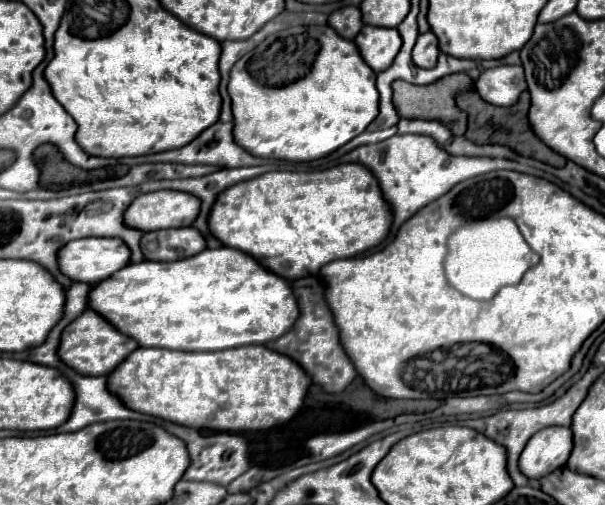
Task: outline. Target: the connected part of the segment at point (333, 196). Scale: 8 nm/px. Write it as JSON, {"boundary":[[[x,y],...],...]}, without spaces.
{"boundary":[[[340,164],[322,172],[266,172],[222,190],[208,216],[208,228],[214,238],[228,248],[250,254],[284,280],[315,275],[332,260],[364,254],[386,238],[390,224],[392,212],[382,198],[378,180],[360,164]]]}

